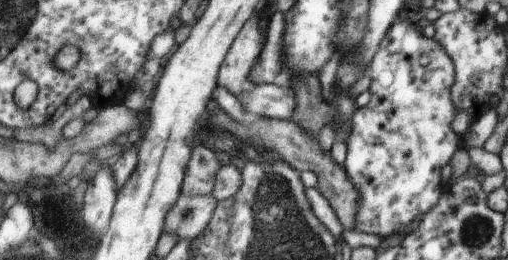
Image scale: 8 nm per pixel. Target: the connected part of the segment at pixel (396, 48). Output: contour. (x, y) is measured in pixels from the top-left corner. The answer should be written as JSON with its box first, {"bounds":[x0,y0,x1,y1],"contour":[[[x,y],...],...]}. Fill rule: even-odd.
{"bounds":[343,17,469,239],"contour":[[[395,17],[395,23],[393,27],[387,33],[387,37],[383,40],[381,46],[377,50],[377,53],[371,61],[371,73],[372,76],[368,78],[371,93],[371,101],[367,103],[365,107],[358,108],[353,114],[353,126],[351,127],[351,133],[346,141],[347,144],[347,159],[343,165],[347,177],[351,179],[351,183],[357,187],[357,197],[359,197],[359,207],[357,207],[357,215],[355,215],[355,228],[361,232],[377,233],[381,235],[381,239],[386,239],[387,236],[393,235],[400,230],[408,229],[411,223],[419,217],[419,215],[427,214],[427,211],[431,211],[433,207],[438,205],[439,199],[449,190],[449,183],[447,179],[443,179],[443,167],[447,167],[448,164],[458,163],[455,160],[455,155],[459,155],[459,151],[463,151],[464,140],[469,139],[468,133],[459,134],[459,131],[455,131],[455,117],[457,115],[455,111],[454,100],[450,96],[450,88],[455,83],[455,68],[454,63],[451,61],[449,55],[445,53],[445,49],[435,41],[435,39],[427,39],[423,37],[422,29],[419,26],[411,24],[409,19],[405,17]]]}

